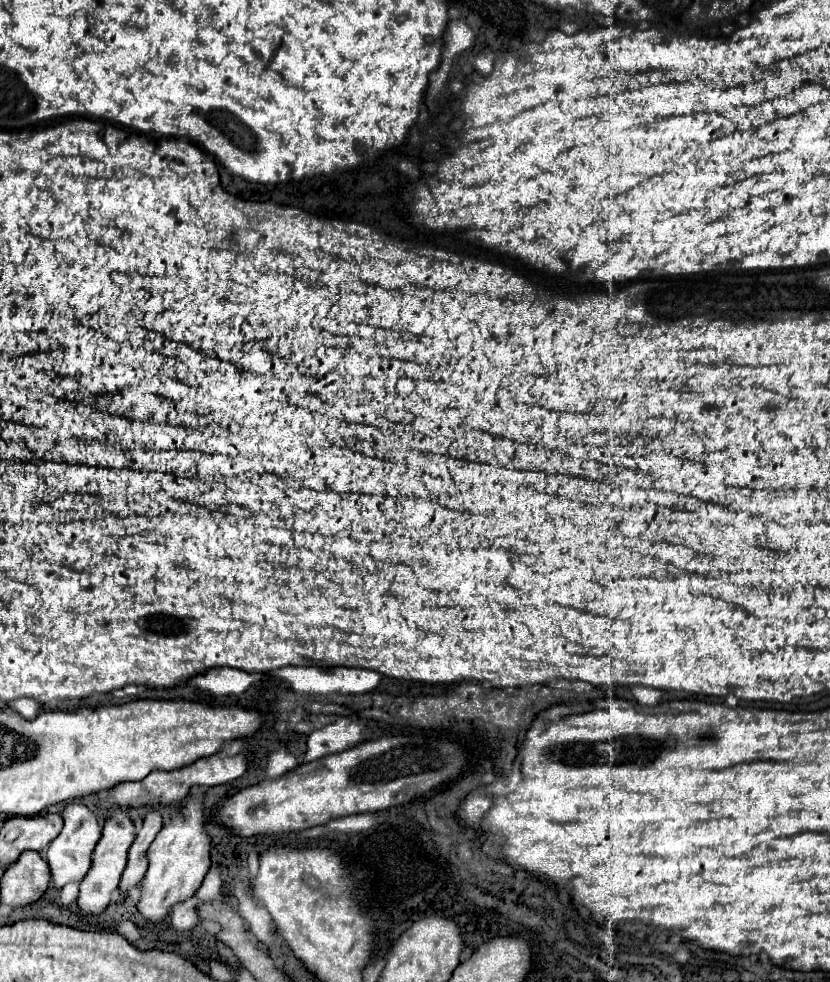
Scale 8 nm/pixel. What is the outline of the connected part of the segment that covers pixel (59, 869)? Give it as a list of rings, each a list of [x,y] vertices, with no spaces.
[[[68,804],[62,818],[64,818],[62,832],[46,848],[46,862],[50,868],[50,888],[56,888],[56,890],[60,890],[68,882],[78,882],[86,876],[90,868],[92,848],[96,846],[96,840],[100,840],[102,836],[102,826],[98,824],[96,816],[92,814],[92,810],[88,810],[82,804]]]

